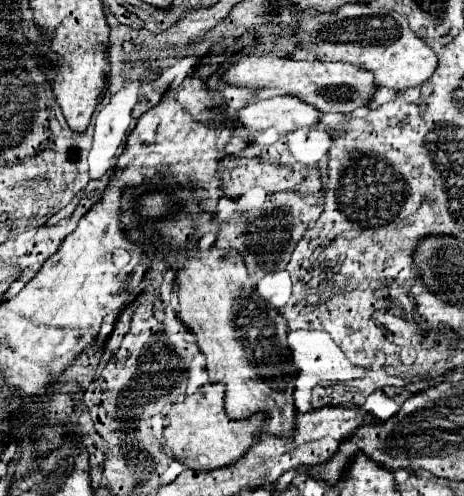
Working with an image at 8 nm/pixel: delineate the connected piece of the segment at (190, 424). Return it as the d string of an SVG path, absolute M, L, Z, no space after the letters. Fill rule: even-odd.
M204 384L198 392L186 396L184 402L172 404L168 420L170 424L162 430L162 440L174 460L192 470L212 470L236 462L236 458L254 444L254 436L262 426L262 416L252 416L248 420L230 420L226 416L222 384Z

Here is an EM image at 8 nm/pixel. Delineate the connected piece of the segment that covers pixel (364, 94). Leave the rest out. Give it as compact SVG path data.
M242 56L232 64L220 80L228 86L250 88L250 90L282 90L288 96L296 96L306 104L312 104L320 112L352 112L358 106L366 106L374 88L370 72L360 70L344 62L296 62L292 58L274 56Z

